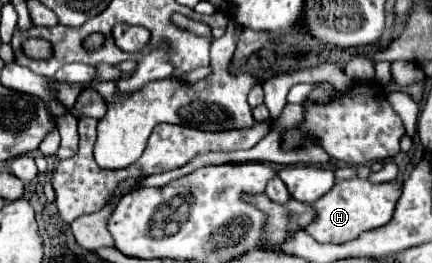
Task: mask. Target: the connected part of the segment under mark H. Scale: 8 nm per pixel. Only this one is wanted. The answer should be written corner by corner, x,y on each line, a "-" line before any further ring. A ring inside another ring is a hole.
358,177
348,181
338,181
324,197
320,197
314,203
318,217
312,225
306,227
306,231
318,243
348,243
364,231
384,227
384,223
392,219
392,211
396,209
396,199
400,199
400,187
402,185
398,181
374,185
368,179
358,179

